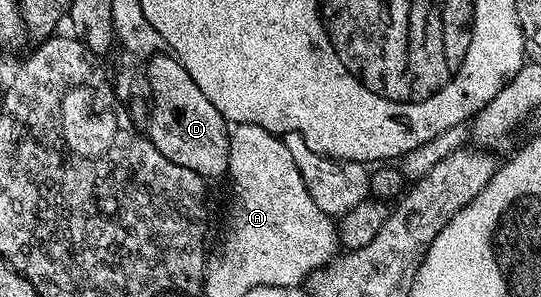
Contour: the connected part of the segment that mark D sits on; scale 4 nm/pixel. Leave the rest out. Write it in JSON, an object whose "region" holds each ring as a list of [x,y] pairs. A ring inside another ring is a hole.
{"region":[[[155,54],[146,60],[145,65],[147,65],[147,87],[151,90],[151,99],[149,98],[151,144],[161,153],[165,153],[165,157],[169,157],[173,165],[185,165],[185,169],[193,169],[193,173],[202,175],[208,181],[214,181],[218,175],[226,176],[229,165],[229,141],[231,140],[228,120],[223,118],[221,112],[213,105],[213,101],[209,101],[209,97],[205,97],[201,89],[197,89],[197,81],[189,77],[185,65],[181,65],[174,55]]]}

